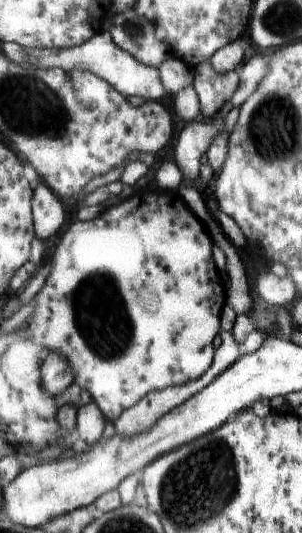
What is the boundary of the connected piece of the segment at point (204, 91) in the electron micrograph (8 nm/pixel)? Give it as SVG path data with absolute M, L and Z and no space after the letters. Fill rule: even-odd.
M202 61L198 65L192 87L200 99L201 117L204 121L211 120L222 109L222 105L230 103L239 83L239 75L235 71L220 75L214 71L210 61Z

